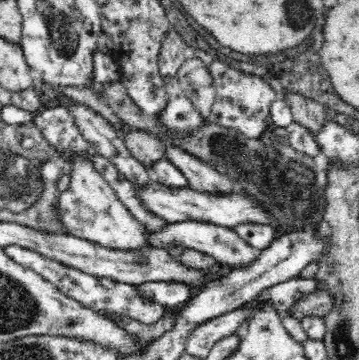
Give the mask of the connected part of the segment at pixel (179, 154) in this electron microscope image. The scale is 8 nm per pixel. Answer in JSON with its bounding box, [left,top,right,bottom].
[165,144,236,194]

